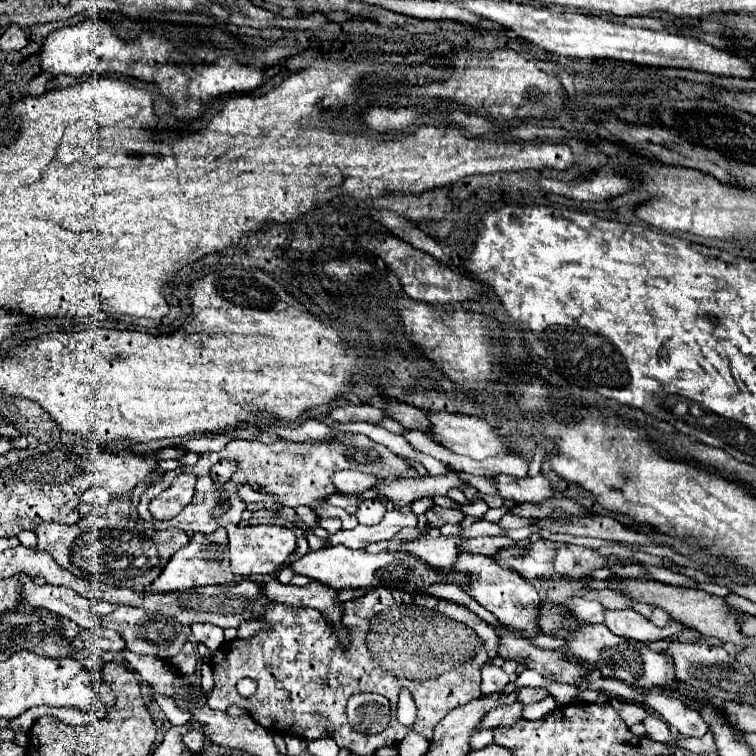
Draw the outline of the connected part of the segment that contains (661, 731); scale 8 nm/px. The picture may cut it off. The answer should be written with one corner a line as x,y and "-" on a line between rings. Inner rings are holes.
649,717
649,719
645,719
643,725
647,729
647,737
651,737
655,741
661,741
661,743
675,743
675,739
673,739
665,721
661,721
657,717

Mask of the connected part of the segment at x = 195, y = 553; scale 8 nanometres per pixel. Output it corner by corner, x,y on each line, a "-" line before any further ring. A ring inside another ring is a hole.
219,529
211,535
193,535
189,545
171,557
171,561
167,563
167,567
163,569
159,579
155,579
153,585
147,587
147,591
151,591
151,593
183,591
183,589
191,589
191,587
199,587
199,585
215,585
215,583
219,585
219,583
233,583
233,581
239,581
239,577
233,575
229,569
227,533
225,533
225,529

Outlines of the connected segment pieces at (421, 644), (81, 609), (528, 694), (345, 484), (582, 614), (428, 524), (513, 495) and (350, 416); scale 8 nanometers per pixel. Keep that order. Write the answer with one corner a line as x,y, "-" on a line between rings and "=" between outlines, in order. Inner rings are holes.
383,587
371,589
363,597
343,603
341,623
353,637
353,643
347,647
347,651
339,647
337,637
331,633
329,623
321,617
317,609
299,609
291,605
269,603
265,613
259,615
257,621
265,621
269,629
259,631
247,639
227,641
215,651
211,661
215,687
209,693
207,705
219,711
225,711
229,705
239,705
247,709
247,713
273,735
297,735
309,741
327,737
327,731
331,729
335,743
357,755
371,755
379,747
399,745
401,739
411,731
431,741
435,727
449,711
479,697
481,669
483,665
487,665
491,659
497,657
499,649
497,629
481,621
465,605
429,595
411,595
399,589
383,589
-
241,677
251,677
257,681
257,693
249,699
241,697
235,689
-
401,689
407,689
417,705
417,719
411,727
403,727
393,715
389,727
381,735
359,735
357,731
351,729
345,715
345,703
353,693
371,691
385,695
391,701
393,709
397,711
397,699
=
17,573
21,603
27,607
47,607
53,613
75,621
81,627
87,627
91,617
91,601
77,595
71,589
55,587
55,585
37,585
31,575
=
521,689
521,693
519,693
519,701
523,701
525,705
533,705
533,703
539,703
539,701
543,701
545,697
549,697
549,691
547,689
=
335,471
331,481
341,493
363,493
371,489
371,485
375,485
375,481
379,479
359,471
=
567,599
565,601
567,609
571,609
571,613
585,621
585,623
603,623
605,621
605,607
599,605
599,601
591,601
591,599
=
431,507
425,515
419,515
419,531
437,529
445,523
461,523
465,519
465,513
459,509
443,509
443,507
=
543,473
525,479
499,475
495,477
495,481
499,487
499,495
503,499
513,499
515,503
541,503
557,495
551,481
=
341,405
331,411
331,417
339,423
349,423
349,421
379,423
387,417
387,413
385,413
385,409
379,409
373,405

